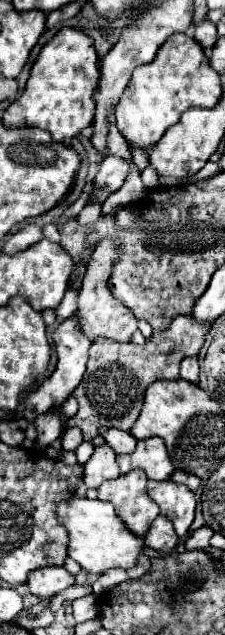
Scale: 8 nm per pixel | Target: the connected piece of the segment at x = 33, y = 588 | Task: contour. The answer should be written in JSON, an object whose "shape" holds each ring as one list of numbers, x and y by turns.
{"shape":[[46,567,46,569,36,569,34,573,30,573,26,583,32,595,40,599,48,599,54,593,70,587,74,583,74,577,64,567]]}

